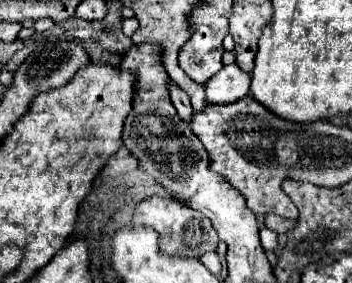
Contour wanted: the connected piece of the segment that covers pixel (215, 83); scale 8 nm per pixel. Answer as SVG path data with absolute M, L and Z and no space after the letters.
M237 63L225 65L217 75L213 75L207 83L207 101L209 103L233 103L249 95L249 81L251 75L247 75Z

